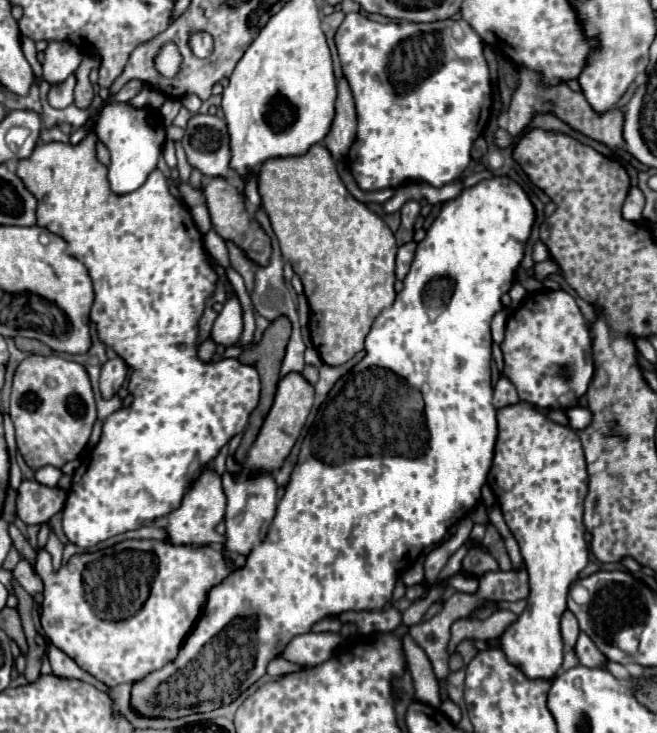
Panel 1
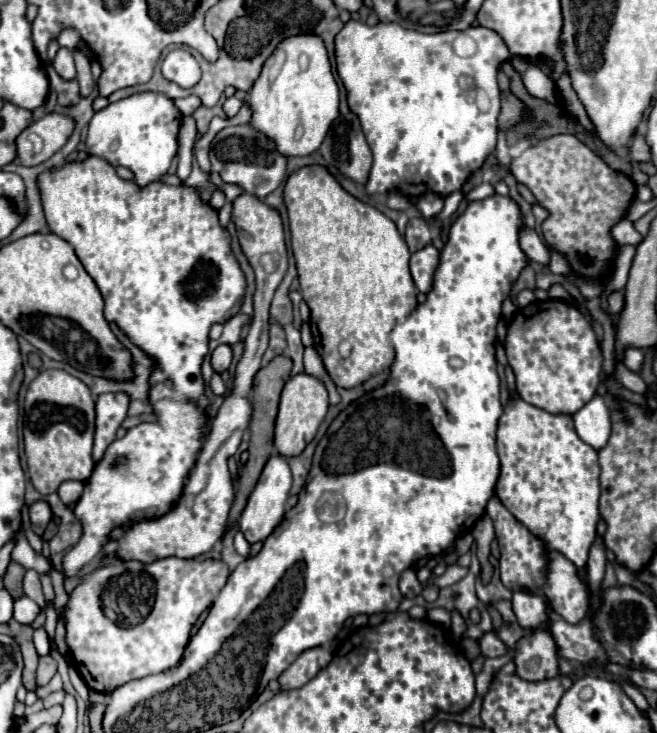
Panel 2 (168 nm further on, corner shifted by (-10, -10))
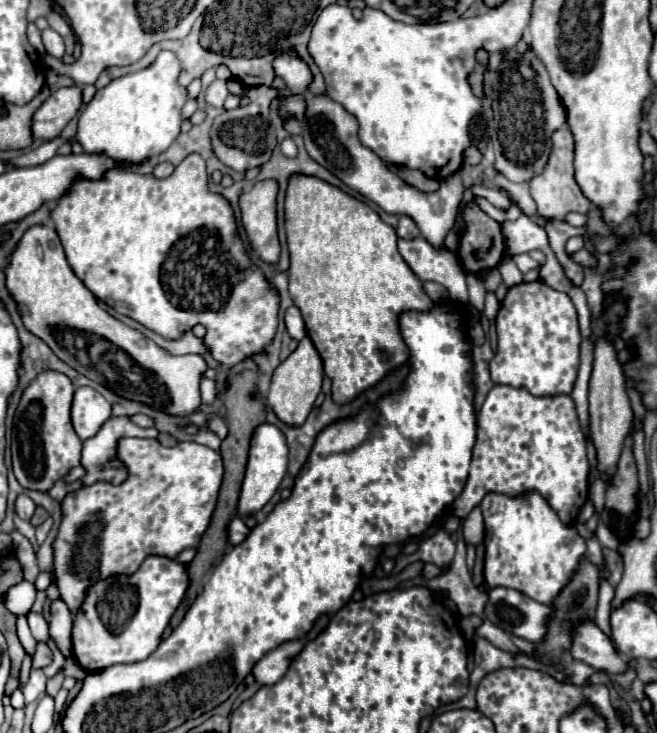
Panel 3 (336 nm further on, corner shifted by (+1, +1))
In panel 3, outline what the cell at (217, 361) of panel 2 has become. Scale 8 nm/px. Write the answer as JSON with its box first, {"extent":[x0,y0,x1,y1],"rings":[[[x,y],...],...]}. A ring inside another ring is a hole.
{"extent":[7,225,207,417],"rings":[[[51,225],[31,227],[7,267],[7,289],[17,301],[25,327],[87,379],[107,385],[119,397],[145,403],[167,415],[187,417],[201,409],[199,383],[207,369],[201,355],[171,355],[137,329],[99,307],[93,293],[69,269]]]}

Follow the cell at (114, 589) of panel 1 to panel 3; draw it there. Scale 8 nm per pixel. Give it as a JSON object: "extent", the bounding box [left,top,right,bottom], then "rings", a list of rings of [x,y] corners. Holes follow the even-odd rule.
{"extent":[73,555,187,673],"rings":[[[155,555],[147,557],[133,575],[115,575],[95,583],[73,621],[73,655],[77,663],[93,673],[117,663],[147,659],[161,643],[161,635],[187,587],[187,567],[175,559]]]}

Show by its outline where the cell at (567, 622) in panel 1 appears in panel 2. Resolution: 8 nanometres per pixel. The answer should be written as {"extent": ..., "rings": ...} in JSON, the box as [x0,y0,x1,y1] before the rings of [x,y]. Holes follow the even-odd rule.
{"extent":[486,496,588,624],"rings":[[[492,496],[486,506],[486,514],[492,518],[496,538],[500,544],[500,578],[502,584],[508,586],[510,590],[520,590],[520,588],[530,588],[532,592],[540,596],[548,596],[552,610],[564,618],[568,624],[580,624],[580,620],[586,616],[588,610],[588,586],[578,578],[578,572],[572,562],[568,562],[560,554],[550,554],[552,562],[546,562],[544,554],[544,544],[534,538],[510,512],[508,508],[500,502],[498,496]]]}

